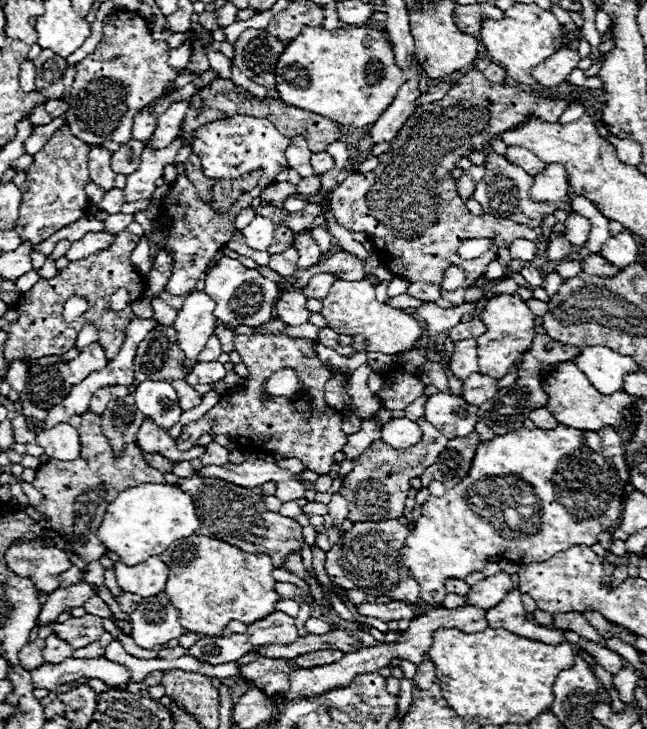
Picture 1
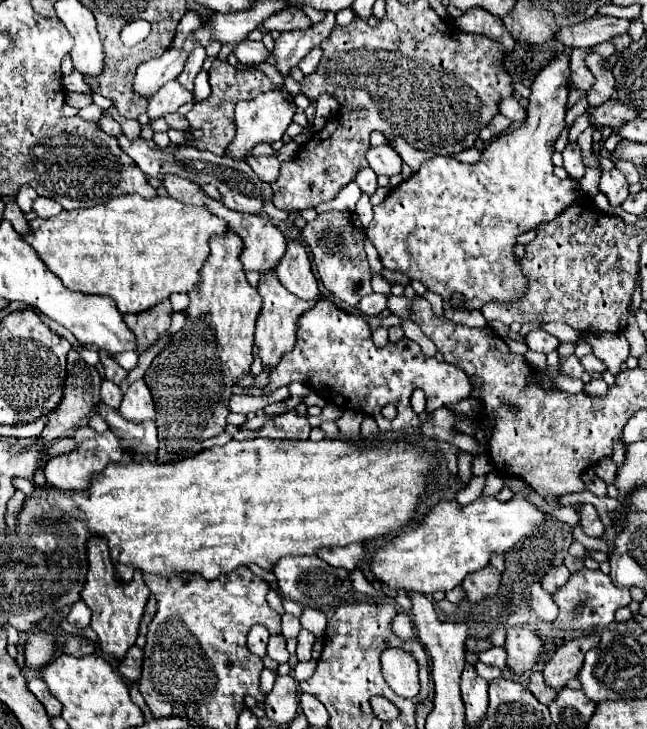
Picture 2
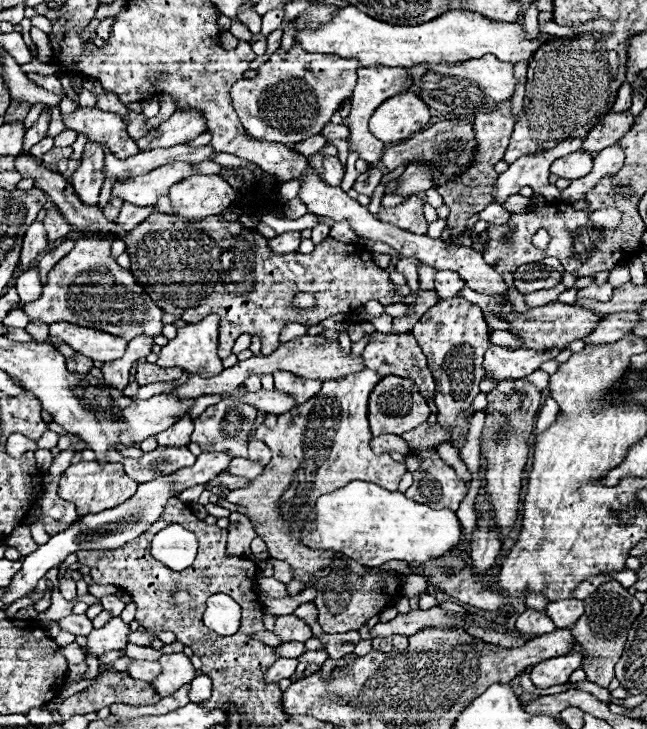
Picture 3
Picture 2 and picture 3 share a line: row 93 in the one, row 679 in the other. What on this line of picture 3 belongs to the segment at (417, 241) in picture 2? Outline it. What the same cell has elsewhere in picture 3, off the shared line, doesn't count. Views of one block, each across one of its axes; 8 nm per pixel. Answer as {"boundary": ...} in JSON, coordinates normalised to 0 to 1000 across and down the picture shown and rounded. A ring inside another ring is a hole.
{"boundary":[[[893,894],[856,900],[856,903],[838,905],[828,914],[822,914],[819,930],[822,930],[828,944],[841,947],[841,944],[850,944],[850,941],[875,938],[881,925],[896,914],[900,914],[900,897],[893,897]]]}

